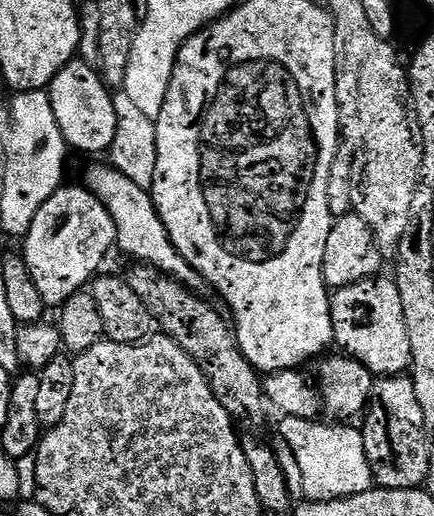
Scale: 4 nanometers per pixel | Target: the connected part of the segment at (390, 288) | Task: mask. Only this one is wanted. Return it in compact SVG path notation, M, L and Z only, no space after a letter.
M377 276L341 286L331 295L335 345L376 376L400 376L411 367L412 344L395 277Z

